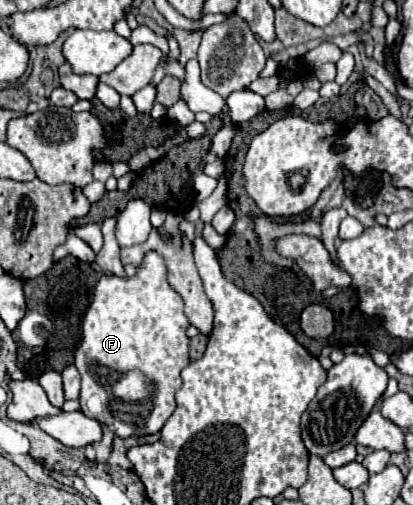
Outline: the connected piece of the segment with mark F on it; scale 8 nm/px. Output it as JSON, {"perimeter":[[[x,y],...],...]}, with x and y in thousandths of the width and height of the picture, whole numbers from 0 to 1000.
{"perimeter":[[[354,503],[344,527],[329,547],[286,550],[286,547],[247,547],[228,598],[218,602],[203,642],[199,642],[199,681],[189,685],[179,709],[184,729],[199,745],[199,776],[194,800],[199,816],[218,828],[237,828],[252,844],[262,844],[281,863],[354,863],[392,851],[402,832],[426,812],[421,780],[441,764],[436,737],[455,725],[455,685],[460,673],[450,665],[450,650],[460,646],[446,626],[441,590],[421,574],[412,574],[402,558],[402,527],[387,503]]]}

